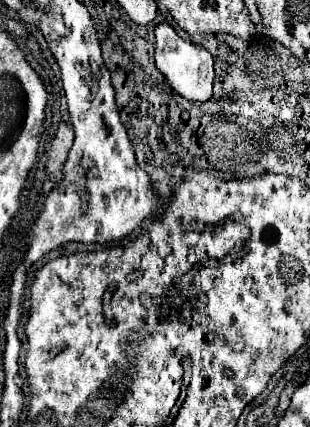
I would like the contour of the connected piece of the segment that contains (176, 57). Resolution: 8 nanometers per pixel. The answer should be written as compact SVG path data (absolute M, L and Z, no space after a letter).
M160 22L156 26L156 66L164 74L166 82L182 98L190 102L208 102L212 98L212 82L214 82L212 54L206 48L180 38L176 30L166 22Z

